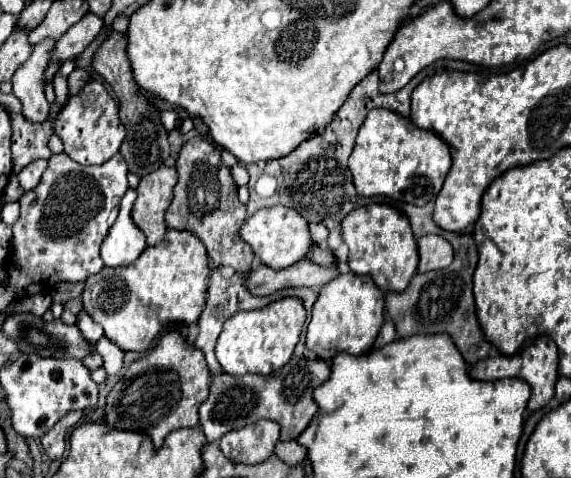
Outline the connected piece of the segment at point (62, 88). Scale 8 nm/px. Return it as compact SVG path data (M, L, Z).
M66 75L54 77L54 91L56 91L56 103L62 107L64 97L68 97L68 77Z

